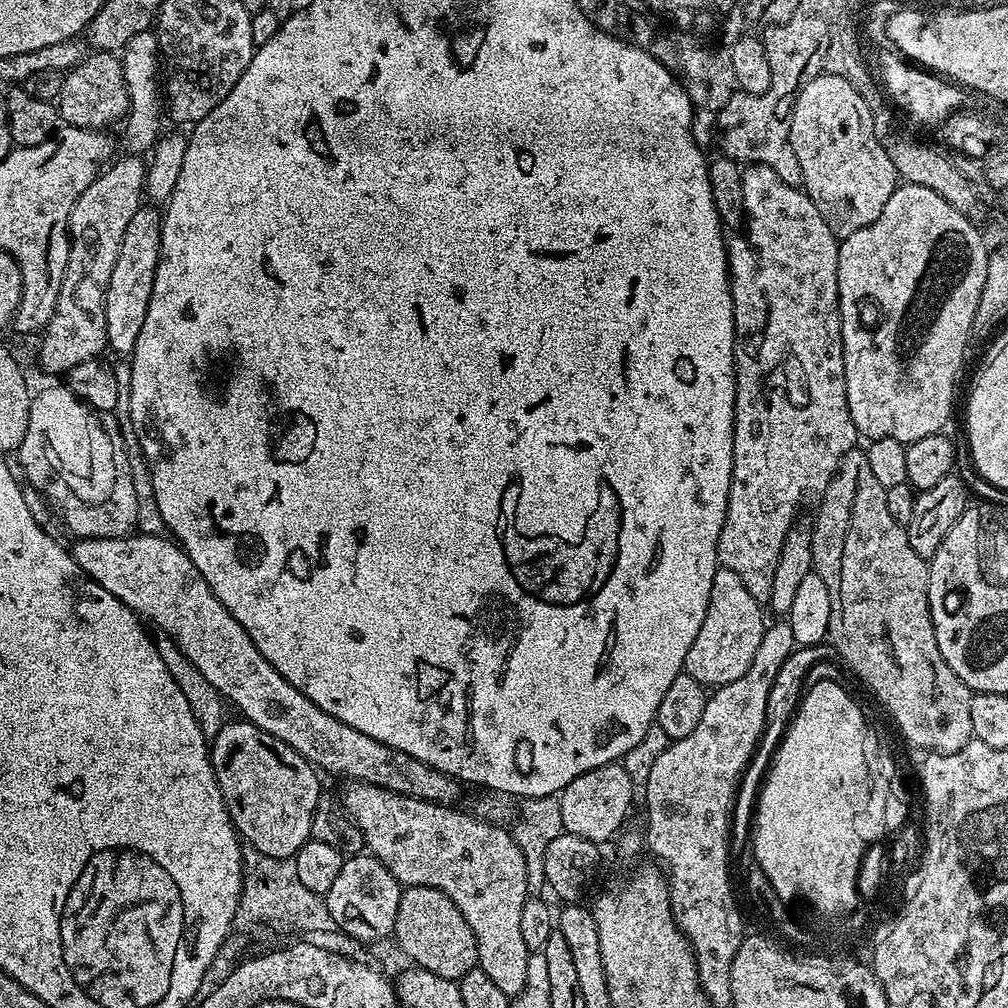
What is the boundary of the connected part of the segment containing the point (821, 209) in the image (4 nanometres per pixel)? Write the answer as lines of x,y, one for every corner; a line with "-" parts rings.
829,75
815,76
812,80
805,80
800,86
800,92
796,95
796,101
792,107
792,117
790,118
790,142
794,146
794,155
798,157
798,166
802,166
802,178
804,179
802,188
807,192
809,198
814,202
814,206
818,206
818,214
822,214
822,218
826,222
826,226
830,226
830,230
837,238
843,238
854,234
858,230
862,230
862,226
870,226
870,222
874,222
874,218
878,218
878,214
882,214
882,210
886,206
886,202
890,202
890,194
894,194
894,190
898,187
898,164
894,159
893,153
889,151
886,144
880,141
881,133
878,131
873,118
870,107
864,103
862,94
854,90
854,86
846,80

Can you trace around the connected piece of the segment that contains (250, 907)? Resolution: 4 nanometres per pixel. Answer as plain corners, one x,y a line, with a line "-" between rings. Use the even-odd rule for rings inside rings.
257,848
243,849
241,890
236,920
242,924
273,924
280,930
296,930
309,934
314,930
335,927
323,897
314,894
299,881
297,864
293,857
272,858

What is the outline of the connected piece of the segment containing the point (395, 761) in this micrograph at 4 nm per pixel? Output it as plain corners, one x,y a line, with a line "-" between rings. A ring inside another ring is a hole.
136,535
114,538
86,536
77,539
76,545
71,545
70,551
74,562
88,577
98,582
102,590
110,590
114,598
121,600
130,611
145,621
153,620
160,627
159,631
169,636
182,650
185,658
202,673
202,678
206,678
206,682
210,682
210,686
214,686
214,690
218,690
231,707
233,704
240,711
237,713
243,719
266,730
266,734
286,742
286,746
302,754
302,758
306,758
309,764
321,773
333,772
336,776
349,776
347,779
357,784
373,784
382,790
413,796
435,804
452,806
457,803
456,799
460,796
462,784
455,776
448,776
442,770
402,750
394,750
394,746
386,746
378,742
378,738
370,738
370,734
354,730
354,726
346,726
346,722
334,718
334,714
326,714
322,706
314,706
314,702
310,702
310,698
306,698
302,690
290,686
290,682
286,682
286,678
282,678
282,674
278,674
278,670
274,670
274,666
270,666
270,662
262,658
258,646
254,646
250,634
246,634
238,618
234,618
234,614
230,614
230,610
226,610
226,606
218,602
206,578
198,574
198,566
190,562
190,558
175,539
167,535
164,535
165,537

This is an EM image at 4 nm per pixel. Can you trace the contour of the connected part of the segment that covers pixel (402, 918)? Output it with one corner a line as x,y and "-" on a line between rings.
410,886
401,891
395,940
395,947
405,957
409,956
415,967
430,970
430,974
438,974
438,978
458,982
478,966
478,942
474,930
470,930
470,922
462,918
462,910
458,910
456,903
446,898
442,890
430,886

